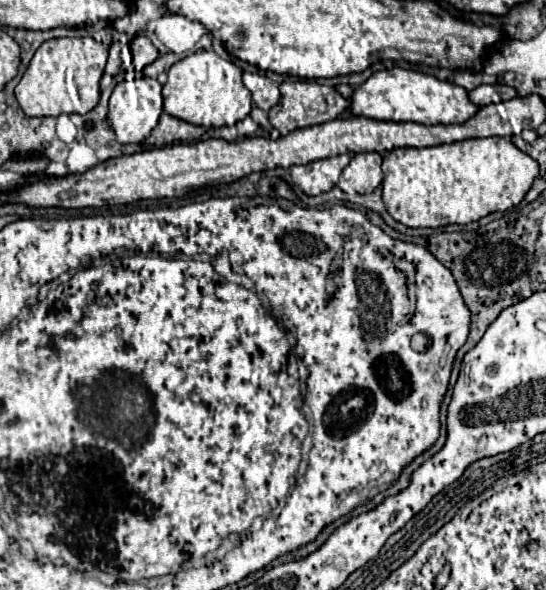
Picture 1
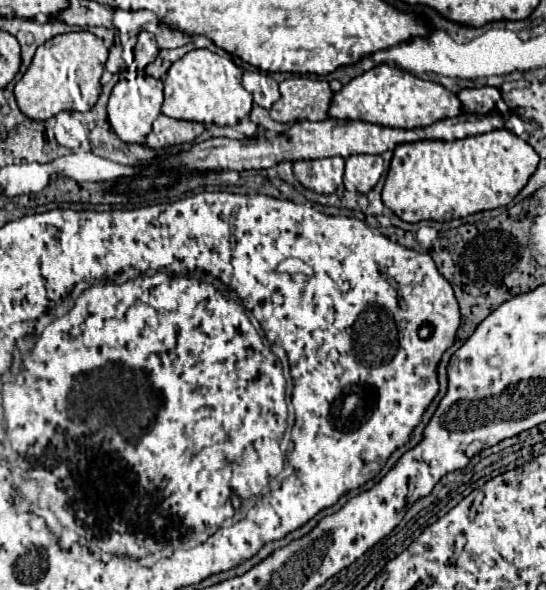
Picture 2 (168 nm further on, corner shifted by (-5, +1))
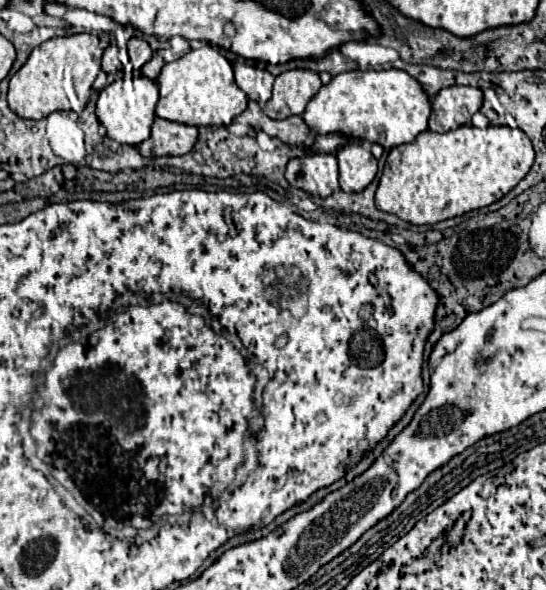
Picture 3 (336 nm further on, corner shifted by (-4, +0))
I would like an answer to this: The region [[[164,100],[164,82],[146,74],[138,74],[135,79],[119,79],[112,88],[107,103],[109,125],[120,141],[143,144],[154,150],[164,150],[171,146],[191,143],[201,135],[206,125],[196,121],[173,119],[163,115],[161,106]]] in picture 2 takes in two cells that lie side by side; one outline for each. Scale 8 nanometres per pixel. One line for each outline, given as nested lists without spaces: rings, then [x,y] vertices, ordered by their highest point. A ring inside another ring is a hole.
[[[138,74],[135,79],[119,79],[112,88],[107,103],[109,125],[120,141],[131,144],[145,144],[153,123],[160,114],[164,100],[164,82],[146,74]]]
[[[160,114],[155,119],[152,130],[147,135],[143,145],[154,150],[164,150],[164,148],[171,148],[171,146],[189,144],[201,135],[205,128],[206,125],[196,121],[173,119],[173,117]]]

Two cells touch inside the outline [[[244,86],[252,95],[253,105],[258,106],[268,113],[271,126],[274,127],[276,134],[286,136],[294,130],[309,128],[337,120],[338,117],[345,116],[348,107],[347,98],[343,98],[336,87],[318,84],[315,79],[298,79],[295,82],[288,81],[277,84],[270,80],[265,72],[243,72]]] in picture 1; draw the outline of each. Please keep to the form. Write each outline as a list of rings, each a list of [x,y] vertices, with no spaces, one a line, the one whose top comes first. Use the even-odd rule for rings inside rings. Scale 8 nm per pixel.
[[[244,71],[243,82],[252,95],[253,105],[267,113],[278,105],[281,98],[279,84],[270,80],[265,72]]]
[[[298,79],[295,82],[288,81],[280,84],[279,89],[280,101],[268,113],[270,124],[278,135],[286,136],[294,130],[325,124],[345,116],[348,100],[338,93],[336,87],[318,84],[315,79]]]

